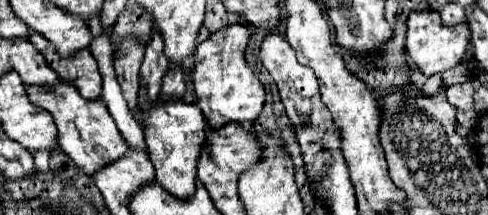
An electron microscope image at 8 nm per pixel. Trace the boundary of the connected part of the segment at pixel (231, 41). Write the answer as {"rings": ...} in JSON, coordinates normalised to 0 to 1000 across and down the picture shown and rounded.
{"rings":[[[473,112],[453,130],[449,149],[441,149],[432,177],[424,177],[420,195],[412,195],[404,214],[404,251],[400,251],[400,316],[395,316],[395,400],[400,400],[400,484],[412,502],[424,577],[432,605],[449,605],[469,567],[518,567],[539,484],[543,484],[543,419],[535,400],[535,381],[527,372],[527,353],[518,353],[514,316],[502,288],[502,205],[506,205],[506,167],[510,167],[510,130],[502,121],[502,186],[490,186],[482,158],[490,158],[494,112]]]}

